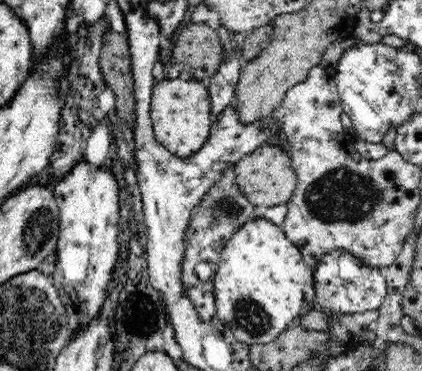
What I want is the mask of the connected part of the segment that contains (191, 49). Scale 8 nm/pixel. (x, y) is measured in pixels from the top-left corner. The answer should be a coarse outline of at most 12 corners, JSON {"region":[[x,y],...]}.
{"region":[[189,23],[178,33],[171,65],[207,82],[222,63],[218,30]]}

